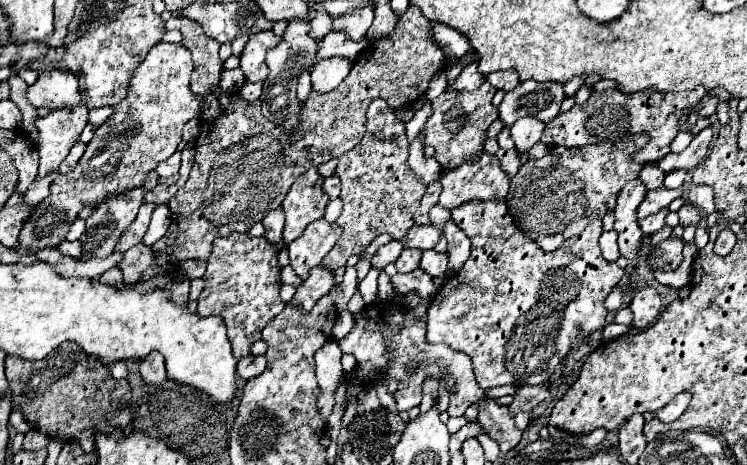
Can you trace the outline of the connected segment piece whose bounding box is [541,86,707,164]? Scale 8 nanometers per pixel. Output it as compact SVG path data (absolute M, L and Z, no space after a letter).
M703 86L691 92L671 92L671 94L659 94L655 90L645 90L645 92L635 92L635 94L623 94L621 90L593 92L585 104L573 106L569 112L561 112L553 122L549 122L543 130L541 142L547 146L579 148L587 144L599 144L605 140L623 138L629 134L649 132L651 140L641 152L635 154L635 160L643 164L659 162L661 158L669 154L669 144L681 130L679 128L681 116L687 114L705 94L707 90Z

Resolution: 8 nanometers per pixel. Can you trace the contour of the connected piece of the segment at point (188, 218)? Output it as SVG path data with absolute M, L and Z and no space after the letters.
M409 6L409 10L403 14L403 18L395 24L395 30L379 40L371 40L363 54L359 54L351 74L331 92L311 92L311 108L303 104L301 112L301 126L297 126L291 132L279 130L279 126L271 124L269 118L261 113L261 100L253 104L247 104L239 94L227 94L219 88L219 76L223 70L223 62L219 58L219 42L213 38L207 38L203 34L203 28L189 18L171 18L165 22L169 30L181 30L183 32L183 46L191 52L195 68L191 74L191 90L199 94L207 102L207 110L203 112L203 130L197 138L197 154L195 164L191 168L191 174L187 178L187 184L177 190L177 194L169 200L171 208L171 226L166 234L153 246L151 252L156 257L157 263L149 267L143 274L142 280L148 280L156 275L175 273L175 268L186 260L207 260L211 254L211 244L217 236L227 236L231 232L247 232L253 224L261 222L265 214L271 210L277 210L289 192L291 184L305 174L311 166L323 164L331 158L337 158L345 152L349 152L353 146L357 146L365 134L367 124L367 108L375 98L385 98L387 104L397 110L405 104L415 102L419 96L425 94L431 78L445 68L447 58L443 50L437 46L437 42L431 38L431 24L427 18L423 18L421 10L417 6Z

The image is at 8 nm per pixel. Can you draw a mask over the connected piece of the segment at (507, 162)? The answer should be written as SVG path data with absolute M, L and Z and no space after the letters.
M500 148L497 151L497 158L501 158L501 168L503 168L507 174L511 174L511 176L513 176L513 174L519 170L519 166L521 166L519 156L517 156L517 150L515 148L511 148L509 150Z

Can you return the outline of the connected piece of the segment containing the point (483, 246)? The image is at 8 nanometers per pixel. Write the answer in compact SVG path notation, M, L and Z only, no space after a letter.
M469 200L453 208L451 214L453 222L471 240L471 258L461 272L449 276L431 300L427 312L427 342L445 344L451 350L467 354L473 360L473 370L483 390L503 384L535 386L547 382L579 338L605 326L607 310L603 300L623 278L623 270L617 262L607 262L601 256L599 236L603 232L603 222L591 222L591 226L567 238L557 250L543 252L535 240L515 228L505 200Z

